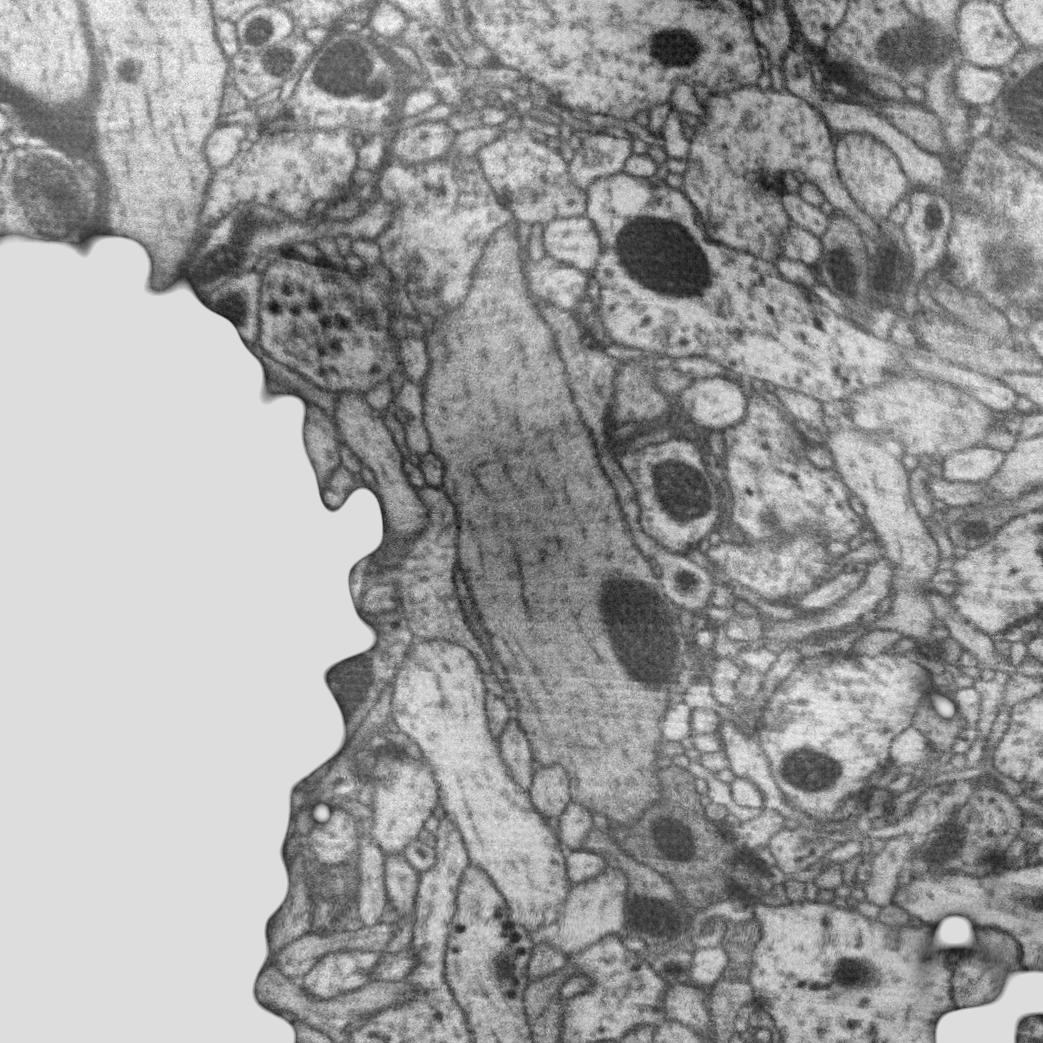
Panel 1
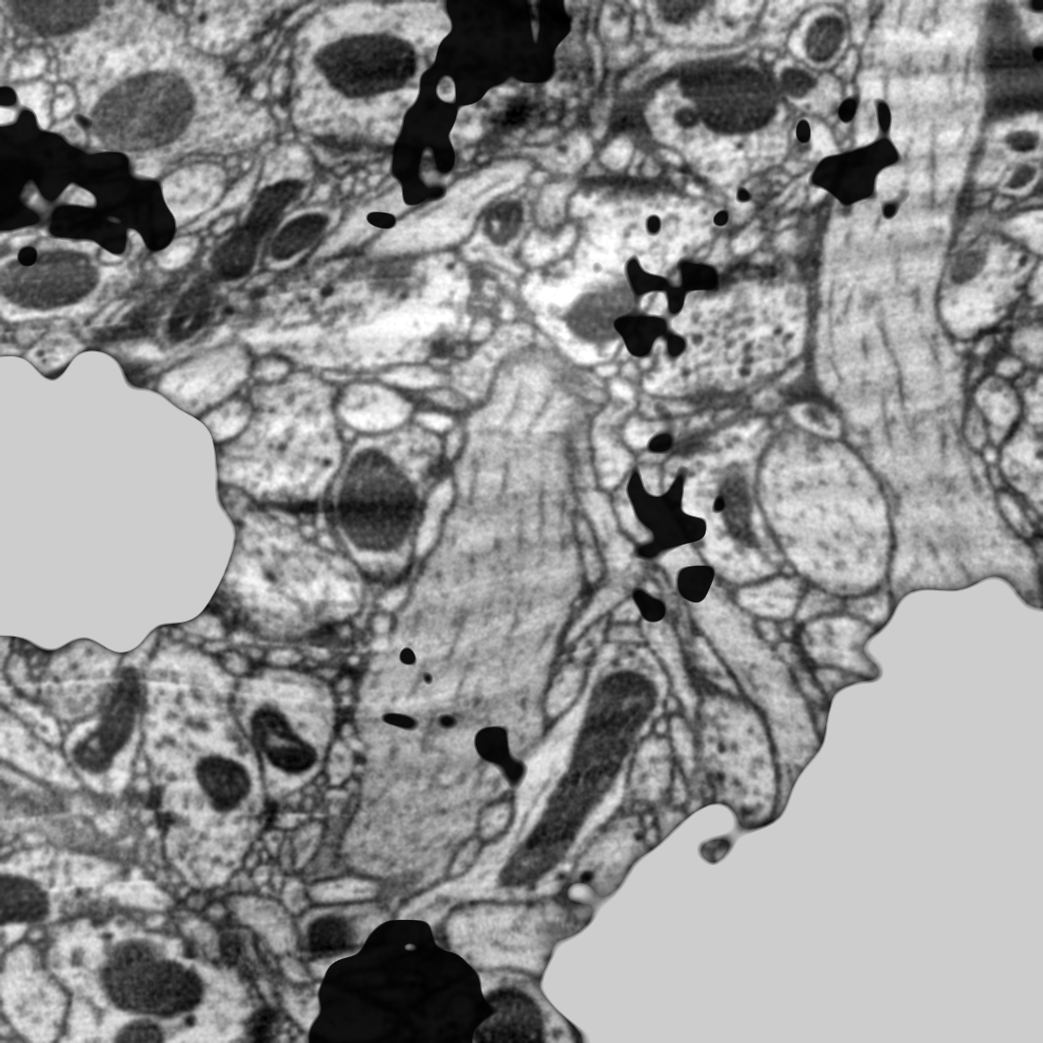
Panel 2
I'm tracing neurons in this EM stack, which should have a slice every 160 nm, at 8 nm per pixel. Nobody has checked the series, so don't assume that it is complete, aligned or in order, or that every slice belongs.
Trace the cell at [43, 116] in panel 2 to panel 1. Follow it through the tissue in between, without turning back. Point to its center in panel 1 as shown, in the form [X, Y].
[1027, 10]

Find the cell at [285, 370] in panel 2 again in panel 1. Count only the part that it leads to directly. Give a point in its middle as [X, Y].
[805, 411]

